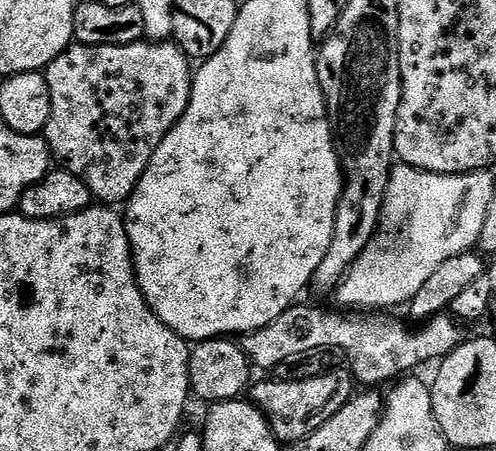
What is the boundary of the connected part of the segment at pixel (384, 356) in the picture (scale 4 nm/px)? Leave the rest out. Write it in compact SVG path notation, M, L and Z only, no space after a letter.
M293 305L286 313L282 313L282 317L258 332L261 339L256 347L256 355L254 351L254 363L259 370L261 367L271 372L278 365L291 359L300 359L303 355L339 353L346 360L357 384L365 383L365 388L376 389L379 383L391 384L415 372L412 371L415 367L431 359L443 361L462 342L461 324L448 313L435 315L423 325L412 328L391 319L388 313L345 313L340 309L323 311L320 307L300 306Z

